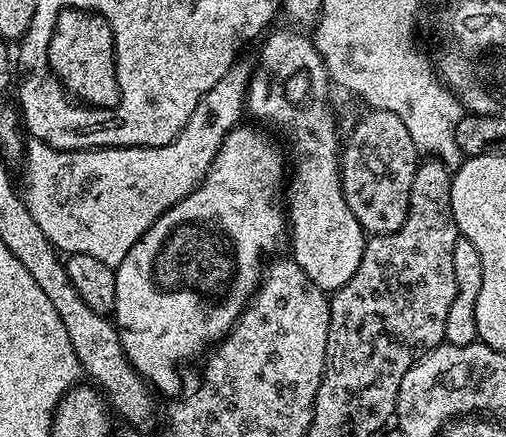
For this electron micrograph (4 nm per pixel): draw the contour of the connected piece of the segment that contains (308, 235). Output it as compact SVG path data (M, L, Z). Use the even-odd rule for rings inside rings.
M276 28L260 41L261 53L253 64L245 107L248 115L262 120L257 121L262 125L270 124L265 126L274 133L282 132L289 143L291 175L287 180L287 232L291 244L293 240L291 259L315 286L332 294L351 282L351 274L359 270L367 233L361 229L355 214L351 214L351 206L347 206L343 198L337 124L333 121L332 110L325 105L331 89L327 66L306 33L304 36L293 28Z

